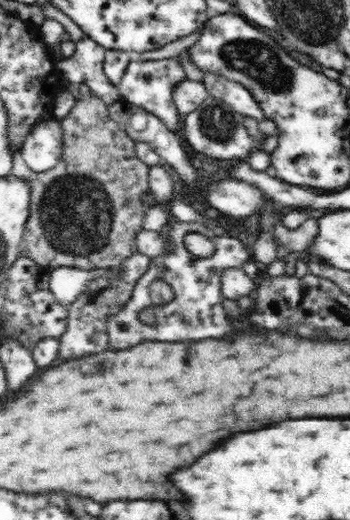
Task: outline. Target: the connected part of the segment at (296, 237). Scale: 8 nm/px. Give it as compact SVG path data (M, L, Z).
M308 218L297 229L290 230L281 222L273 226L274 242L279 254L303 252L308 249L318 232L318 219Z

